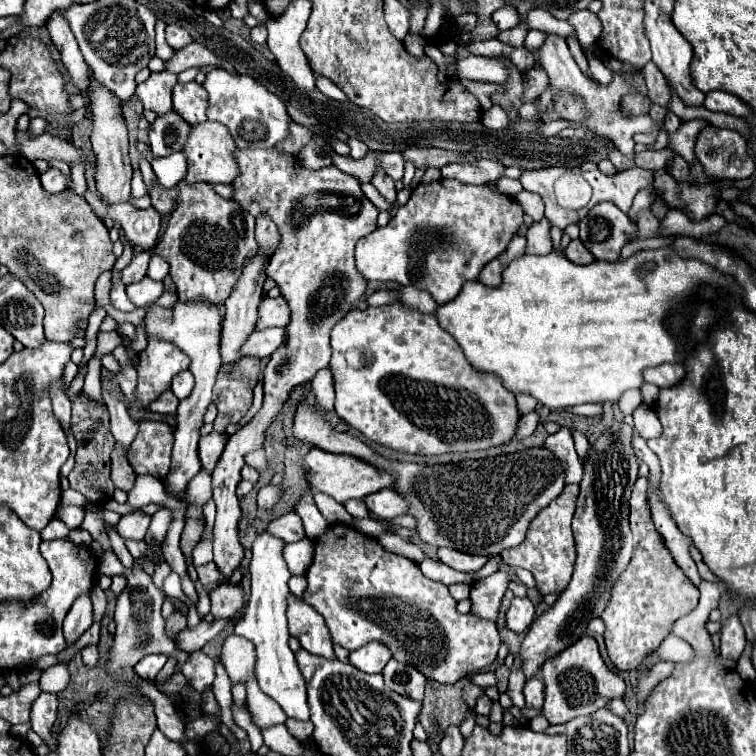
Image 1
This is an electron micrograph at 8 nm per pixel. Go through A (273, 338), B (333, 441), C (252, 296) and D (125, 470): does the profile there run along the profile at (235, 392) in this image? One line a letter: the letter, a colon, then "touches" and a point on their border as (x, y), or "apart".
A: touches (254, 356)
B: apart
C: touches (233, 365)
D: apart

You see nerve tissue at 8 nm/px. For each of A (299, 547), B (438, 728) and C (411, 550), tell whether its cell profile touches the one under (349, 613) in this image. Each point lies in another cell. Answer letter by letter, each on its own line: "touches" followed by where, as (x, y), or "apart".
A: touches (312, 558)
B: touches (447, 683)
C: touches (396, 553)

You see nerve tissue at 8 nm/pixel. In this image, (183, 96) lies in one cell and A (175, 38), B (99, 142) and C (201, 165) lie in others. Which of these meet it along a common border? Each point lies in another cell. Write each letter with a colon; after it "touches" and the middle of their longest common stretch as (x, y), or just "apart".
A: apart
B: apart
C: touches (199, 123)

